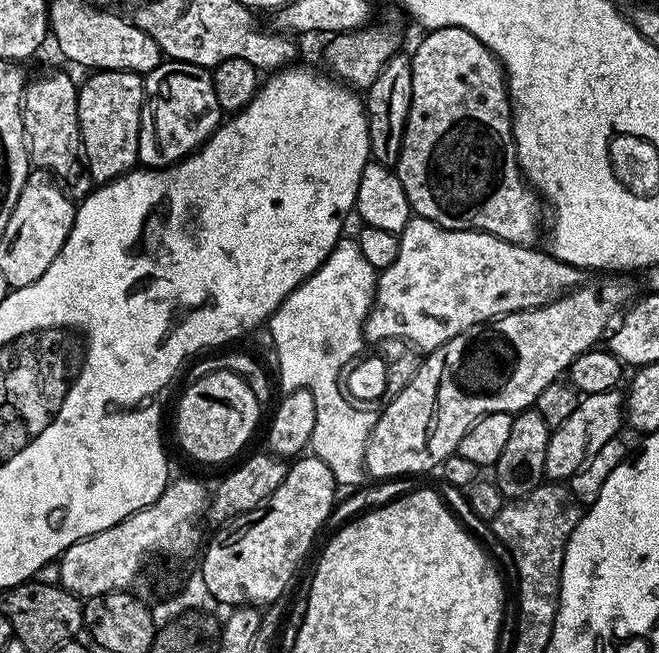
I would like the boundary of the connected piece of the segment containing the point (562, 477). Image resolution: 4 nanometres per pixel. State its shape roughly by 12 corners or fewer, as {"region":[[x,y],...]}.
{"region":[[619,391],[584,396],[551,429],[545,477],[575,476],[621,435]]}

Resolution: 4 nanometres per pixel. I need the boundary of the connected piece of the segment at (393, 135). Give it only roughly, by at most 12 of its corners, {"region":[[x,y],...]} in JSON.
{"region":[[409,53],[366,90],[369,155],[395,167],[413,97]]}

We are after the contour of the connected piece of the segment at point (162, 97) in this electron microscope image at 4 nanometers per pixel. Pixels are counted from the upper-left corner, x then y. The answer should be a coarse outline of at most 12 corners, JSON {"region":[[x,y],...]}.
{"region":[[212,73],[143,77],[139,163],[177,164],[222,123]]}

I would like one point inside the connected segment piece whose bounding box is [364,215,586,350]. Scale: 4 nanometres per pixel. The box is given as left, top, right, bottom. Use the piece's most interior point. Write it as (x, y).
(444, 282)

